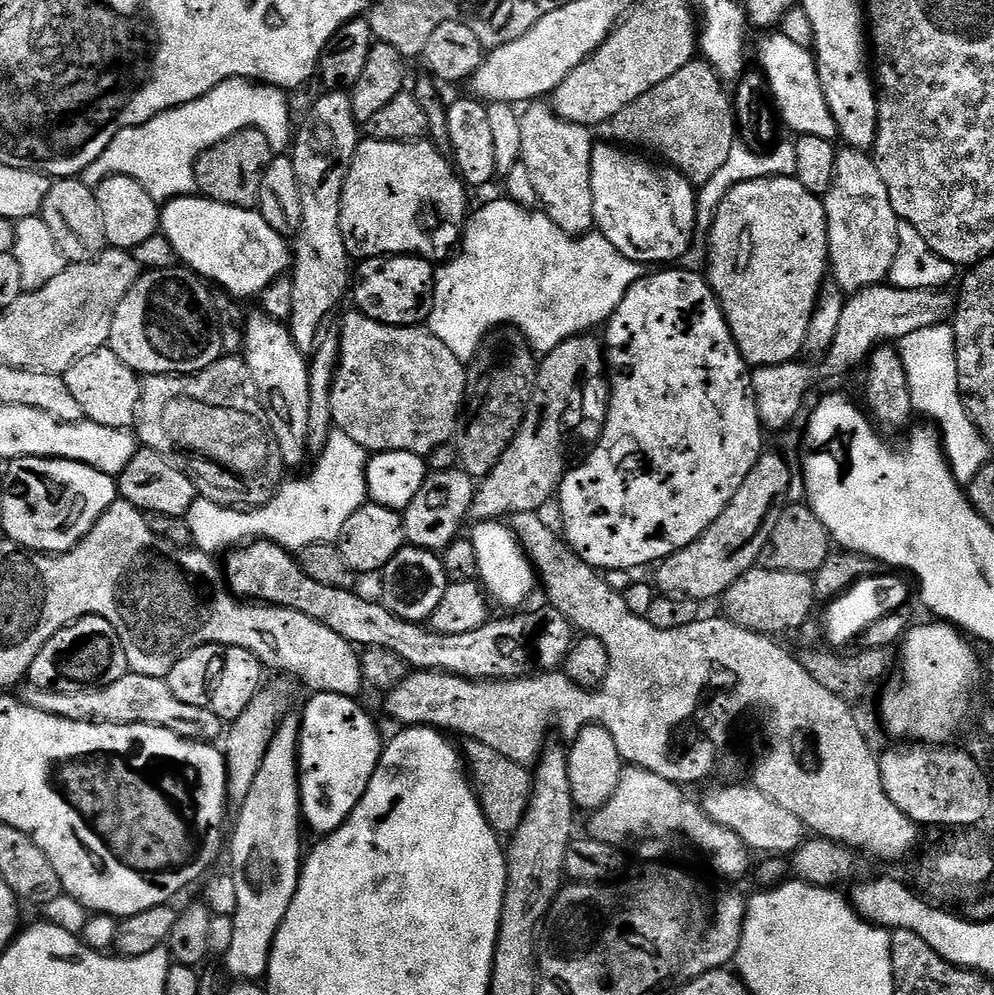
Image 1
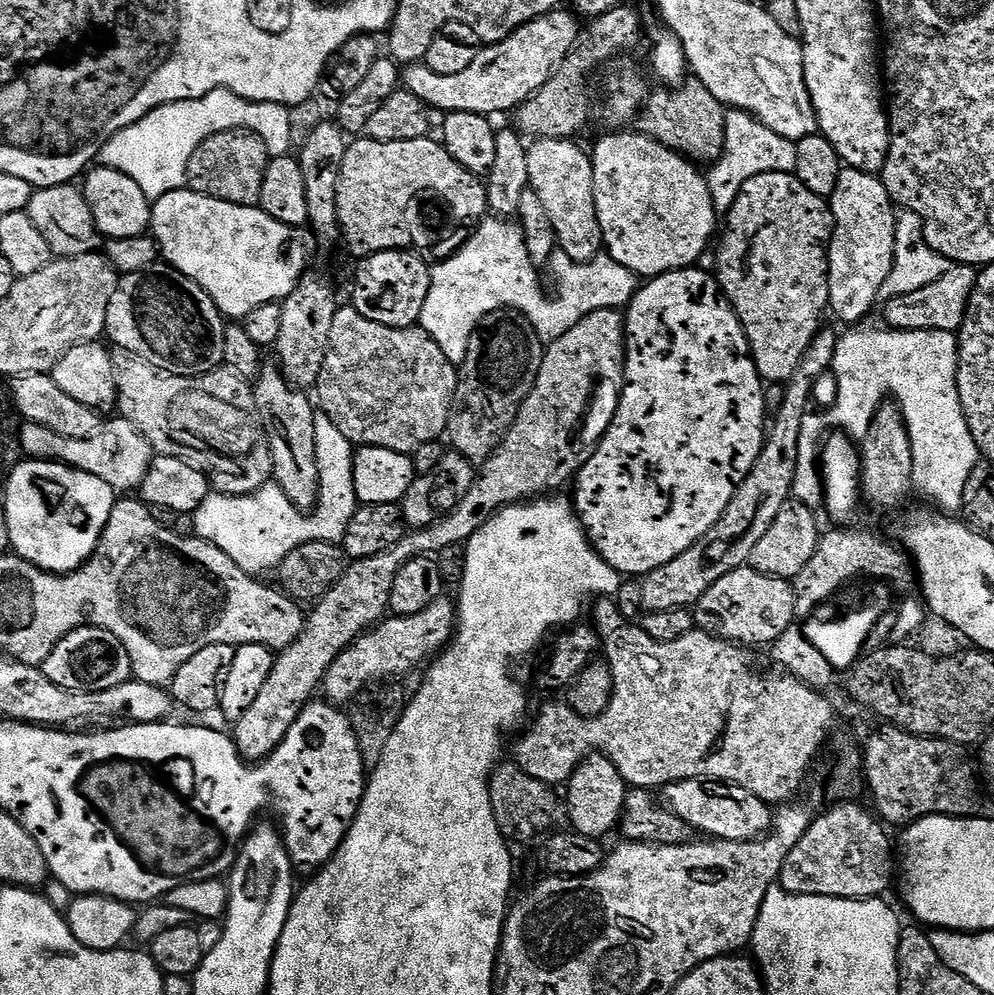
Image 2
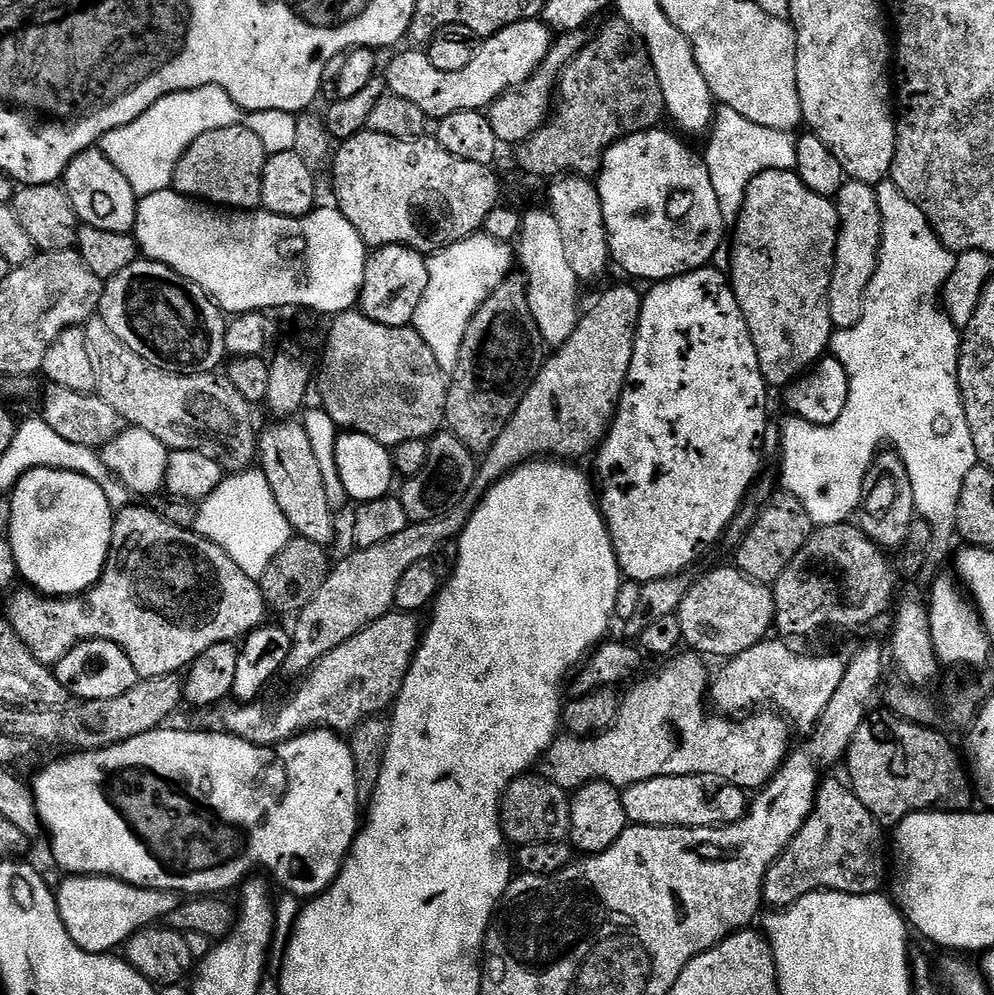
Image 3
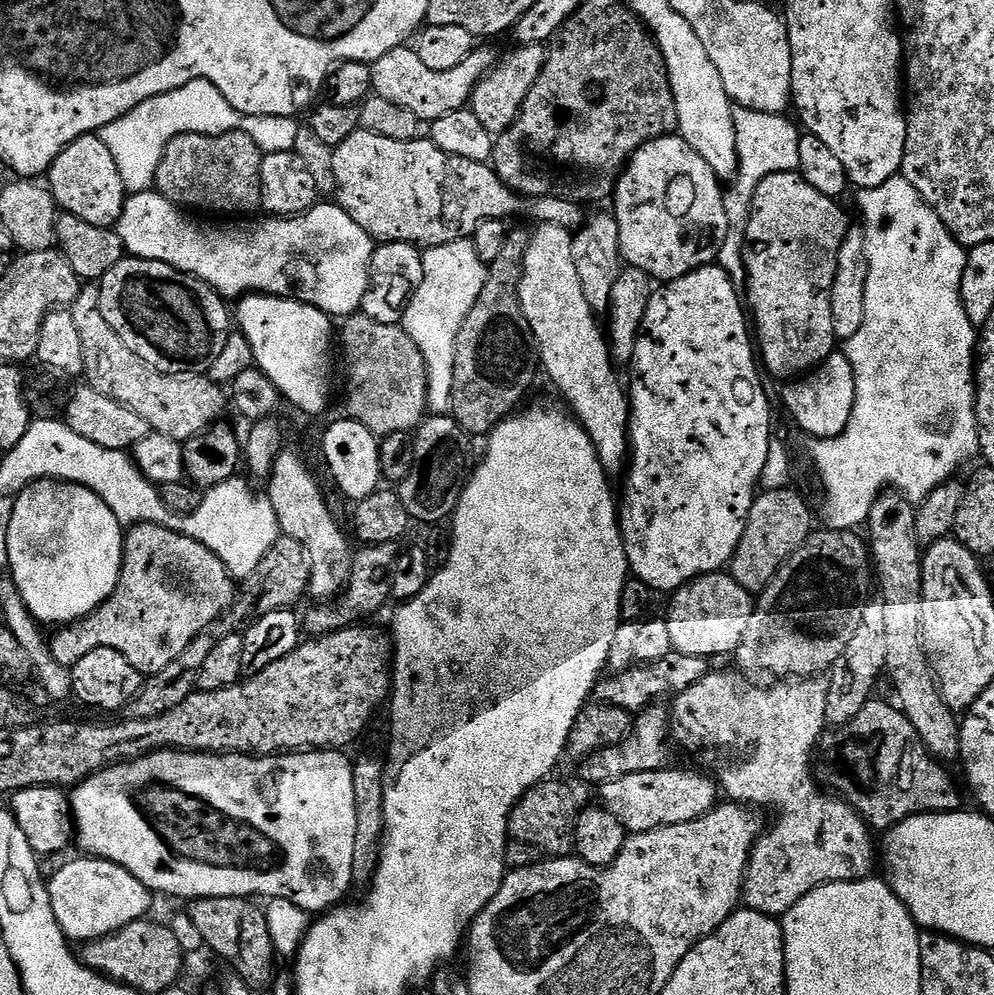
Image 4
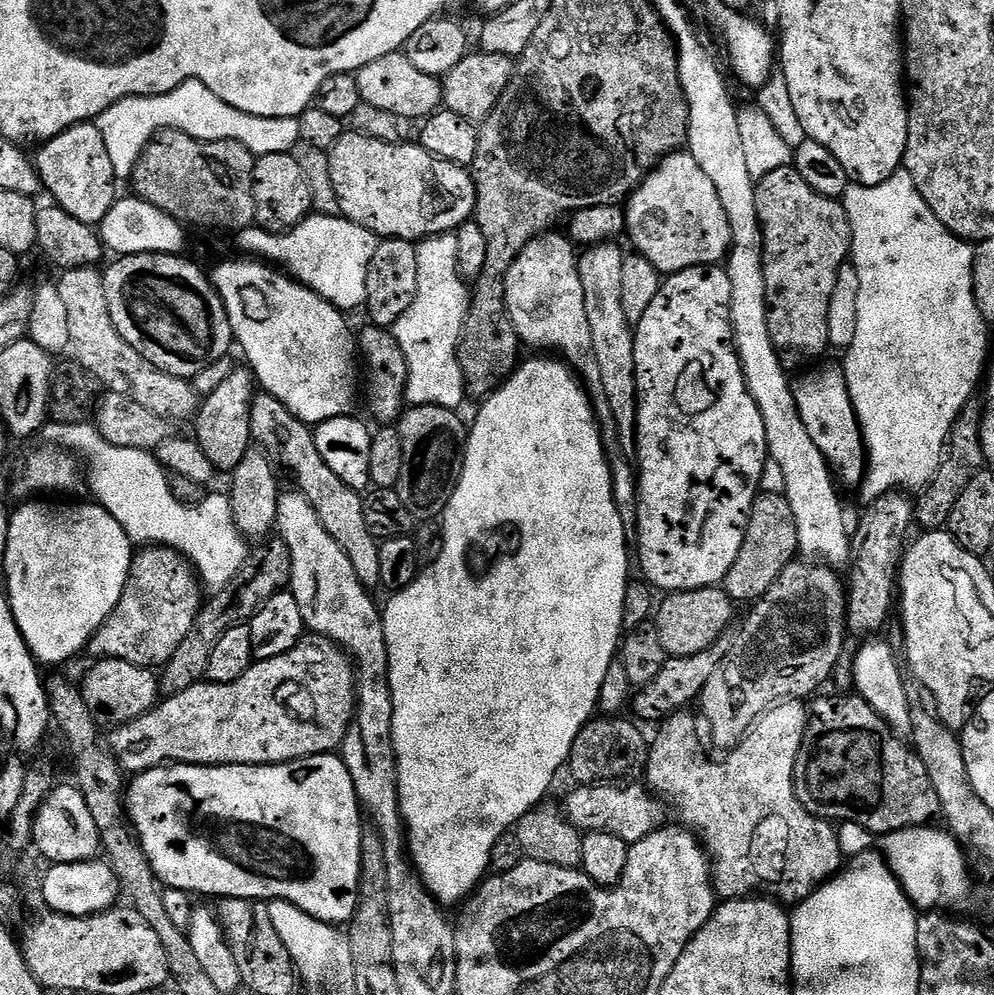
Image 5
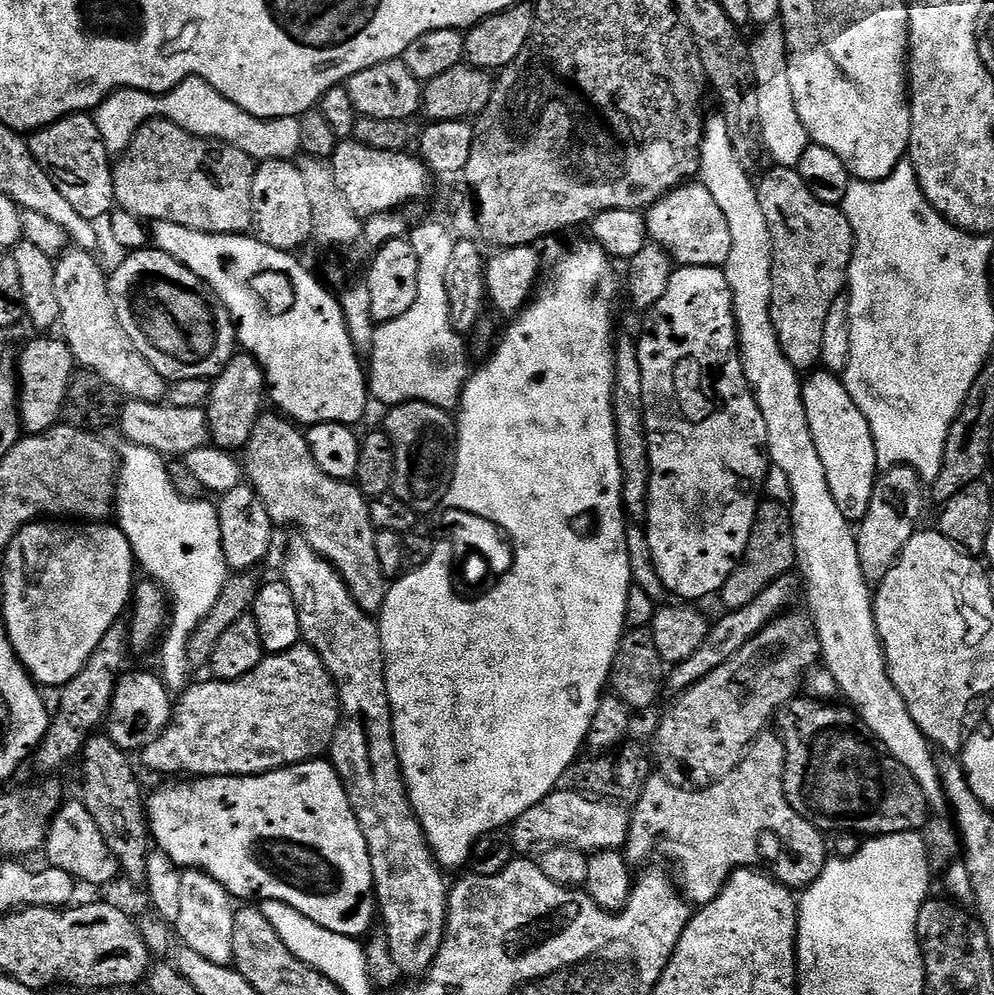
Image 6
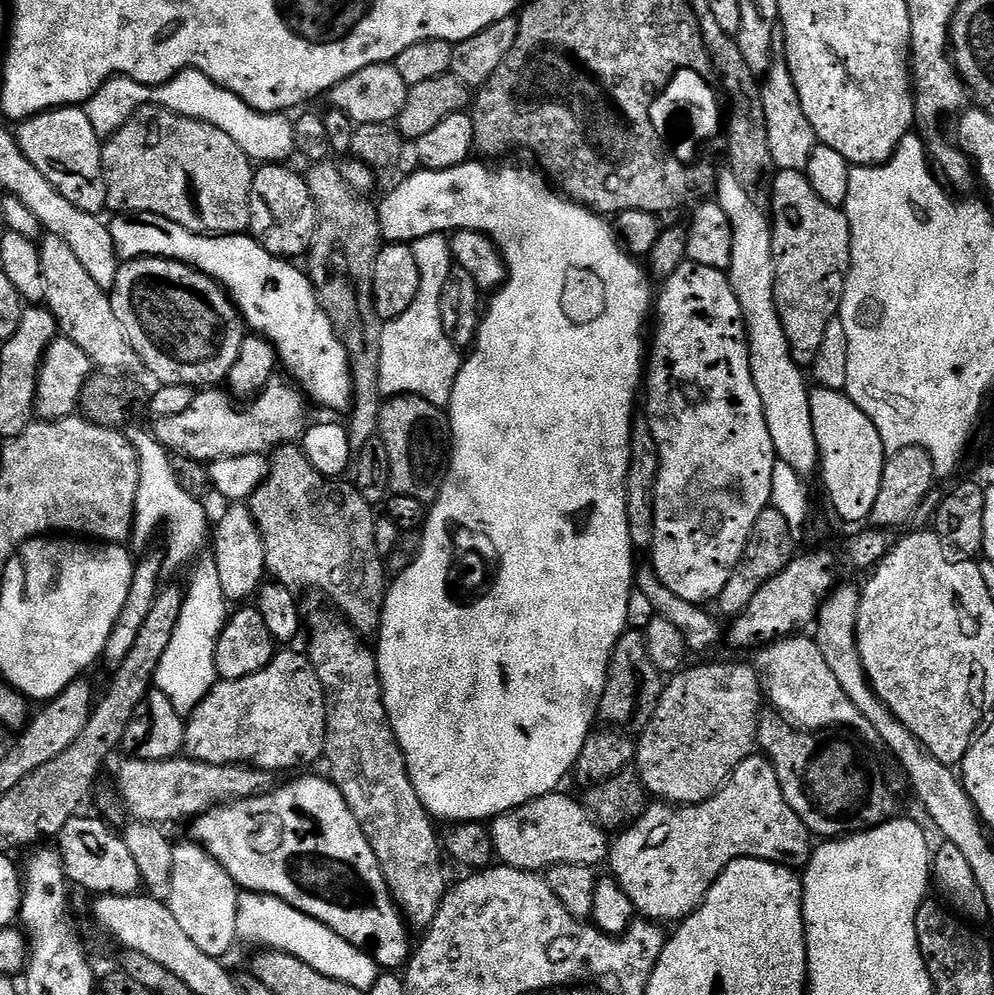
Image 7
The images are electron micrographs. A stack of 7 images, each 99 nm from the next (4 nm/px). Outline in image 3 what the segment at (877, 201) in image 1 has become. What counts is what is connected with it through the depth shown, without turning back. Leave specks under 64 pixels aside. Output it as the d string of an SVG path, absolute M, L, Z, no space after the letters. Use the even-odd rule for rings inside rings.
M845 179L840 192L834 197L840 219L840 233L836 243L836 268L830 278L828 309L832 327L836 330L853 328L864 313L864 299L880 261L882 214L878 210L876 189L871 184Z

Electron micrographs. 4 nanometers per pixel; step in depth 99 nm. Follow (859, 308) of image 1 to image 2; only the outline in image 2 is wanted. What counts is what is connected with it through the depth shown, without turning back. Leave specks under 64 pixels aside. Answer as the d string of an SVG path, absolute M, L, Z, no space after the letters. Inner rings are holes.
M952 264L938 278L938 282L930 282L930 286L922 286L922 290L914 290L905 296L894 296L887 301L884 308L883 323L887 327L905 332L906 330L938 330L939 332L959 333L962 322L966 318L966 310L970 302L970 294L974 294L974 286L978 272L970 264Z

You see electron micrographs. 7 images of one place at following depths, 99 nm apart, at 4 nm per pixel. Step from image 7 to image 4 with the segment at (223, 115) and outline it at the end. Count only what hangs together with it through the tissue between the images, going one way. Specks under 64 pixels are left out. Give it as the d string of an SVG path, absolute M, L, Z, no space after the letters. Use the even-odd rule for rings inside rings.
M208 80L186 82L178 90L170 90L161 96L142 102L142 106L134 106L130 114L110 122L110 126L100 129L98 135L106 142L106 150L114 157L118 166L118 174L122 174L124 191L128 194L145 192L156 182L158 166L162 162L162 154L166 154L166 146L175 136L182 134L206 134L217 136L223 132L245 132L254 138L260 151L290 152L298 142L298 130L301 121L294 116L241 116L226 98Z

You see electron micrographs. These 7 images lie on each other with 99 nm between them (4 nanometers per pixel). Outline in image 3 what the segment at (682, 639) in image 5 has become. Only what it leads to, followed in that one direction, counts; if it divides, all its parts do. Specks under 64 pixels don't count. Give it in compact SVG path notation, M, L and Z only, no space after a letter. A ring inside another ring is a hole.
M729 566L716 568L693 582L675 616L682 626L684 644L692 647L689 649L705 657L731 658L750 650L771 633L768 631L773 631L776 607L769 585L760 584L742 574L739 568Z

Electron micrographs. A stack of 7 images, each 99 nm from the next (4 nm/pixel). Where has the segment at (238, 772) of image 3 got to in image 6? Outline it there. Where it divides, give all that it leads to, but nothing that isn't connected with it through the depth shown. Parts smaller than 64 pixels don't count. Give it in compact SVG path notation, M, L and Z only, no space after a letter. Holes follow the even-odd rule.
M317 758L308 760L304 764L292 764L288 768L279 768L273 772L264 772L260 776L205 776L203 778L188 778L180 782L168 782L165 788L157 790L153 796L146 800L146 815L148 818L148 831L155 847L166 853L181 870L196 869L206 872L210 878L218 882L227 890L229 895L240 902L263 902L277 900L289 904L294 910L301 912L310 922L318 922L326 930L334 930L334 934L364 938L369 935L372 923L378 920L378 901L374 874L370 866L370 854L366 850L366 838L362 838L362 830L358 818L348 801L344 783L340 775L327 759Z

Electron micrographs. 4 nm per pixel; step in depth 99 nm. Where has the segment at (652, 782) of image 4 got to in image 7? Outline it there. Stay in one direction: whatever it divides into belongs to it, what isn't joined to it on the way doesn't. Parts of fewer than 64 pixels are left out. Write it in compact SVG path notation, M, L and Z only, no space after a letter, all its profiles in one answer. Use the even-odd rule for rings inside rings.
M551 792L491 821L496 860L501 865L540 874L553 864L585 864L595 869L596 864L609 859L609 833L593 819L581 801L579 804L574 797L562 793Z

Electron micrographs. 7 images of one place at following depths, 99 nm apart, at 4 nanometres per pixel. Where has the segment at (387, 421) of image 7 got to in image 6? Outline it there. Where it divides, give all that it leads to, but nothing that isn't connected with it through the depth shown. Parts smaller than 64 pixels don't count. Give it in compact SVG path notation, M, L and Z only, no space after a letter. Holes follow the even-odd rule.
M408 400L405 404L398 404L387 409L388 417L382 424L383 431L392 439L396 451L396 473L392 483L394 494L406 502L417 514L436 512L452 485L456 473L456 434L457 421L453 413L446 408L439 408L421 400Z

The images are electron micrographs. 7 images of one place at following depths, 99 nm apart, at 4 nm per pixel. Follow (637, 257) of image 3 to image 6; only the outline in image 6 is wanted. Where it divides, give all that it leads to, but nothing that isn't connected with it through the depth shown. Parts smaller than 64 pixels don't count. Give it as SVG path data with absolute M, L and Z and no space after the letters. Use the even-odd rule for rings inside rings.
M685 182L672 192L667 192L657 204L647 209L646 219L648 221L648 239L651 243L657 244L659 248L665 248L669 256L677 265L685 268L720 268L730 258L730 226L726 226L726 214L722 214L722 209L718 207L718 202L714 202L714 197L710 195L710 190L706 190L703 183Z

